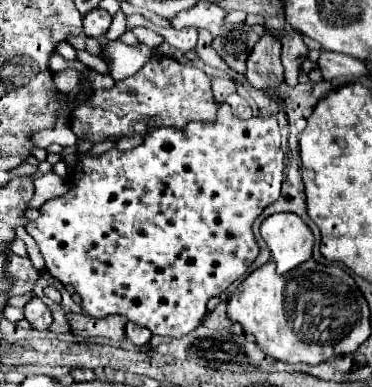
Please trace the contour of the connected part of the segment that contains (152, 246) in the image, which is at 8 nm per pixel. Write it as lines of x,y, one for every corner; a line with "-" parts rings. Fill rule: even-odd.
217,103
215,123
191,121
183,129
159,127
159,129
153,129
141,145
137,145
135,149
129,149
129,151
111,149
103,155
91,155
89,151
77,153
75,165
69,167
69,177
67,177
69,191
61,197
53,197
53,199
45,201
39,207
41,217
37,221
29,223
25,229
39,243
39,249
41,249
41,255
45,259
49,273
63,285
71,285
77,291
77,295
81,297
81,307
87,315
107,317
107,315
117,313
117,315
127,317
131,323
149,327
157,335
183,337
201,325
201,321
207,315
207,301
211,297
221,295
231,283
239,281
247,273
247,269
255,261
255,257
259,255
259,245
253,237
251,225
267,205
271,205
279,199
281,183
285,179
285,177
281,177
283,167
285,167
285,153
281,151
281,135
279,135
279,123
277,123
275,113
257,115
257,117
251,117
249,121
243,121
233,115
229,103

